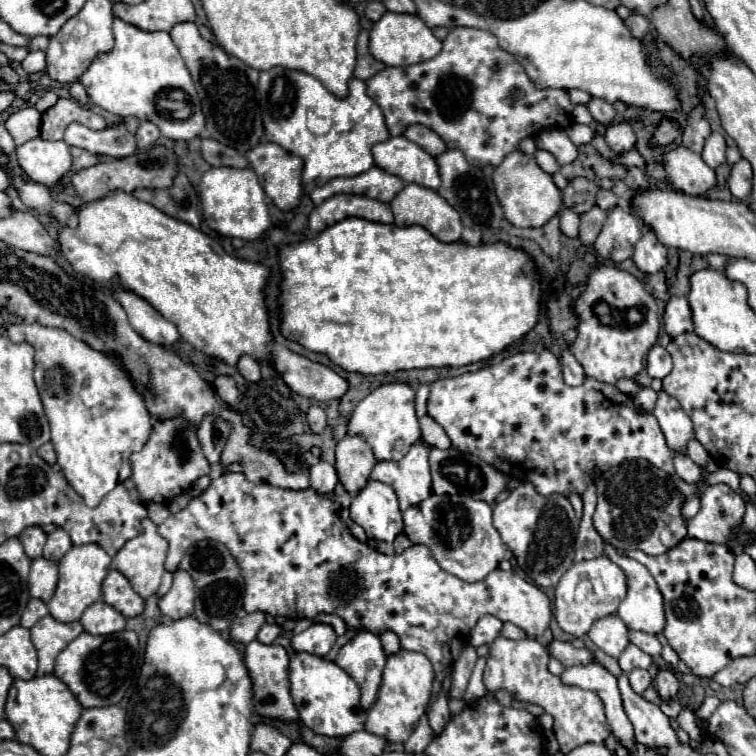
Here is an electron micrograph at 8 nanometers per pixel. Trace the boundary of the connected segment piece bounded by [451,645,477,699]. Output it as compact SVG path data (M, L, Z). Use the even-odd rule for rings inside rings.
M465 647L465 651L461 653L459 661L453 663L453 685L451 685L451 697L455 699L461 699L465 695L465 689L467 689L467 683L469 683L469 677L471 677L471 671L473 671L473 665L477 661L477 653L473 647Z

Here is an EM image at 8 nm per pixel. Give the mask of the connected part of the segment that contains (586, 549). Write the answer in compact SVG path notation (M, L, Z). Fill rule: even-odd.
M595 485L587 487L587 491L583 495L583 503L585 503L585 509L583 509L581 525L579 525L579 535L577 535L577 541L575 541L575 561L599 557L599 555L603 555L603 549L605 549L605 543L599 537L599 533L595 531L593 521L591 521L593 511L595 511L595 503L597 503Z

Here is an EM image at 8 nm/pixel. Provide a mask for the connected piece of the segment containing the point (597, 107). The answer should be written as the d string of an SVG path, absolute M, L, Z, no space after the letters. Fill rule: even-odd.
M591 99L589 103L587 103L587 109L591 111L591 115L595 117L595 121L599 121L599 123L611 123L613 119L615 119L615 109L613 109L613 105L611 103L607 103L605 99Z

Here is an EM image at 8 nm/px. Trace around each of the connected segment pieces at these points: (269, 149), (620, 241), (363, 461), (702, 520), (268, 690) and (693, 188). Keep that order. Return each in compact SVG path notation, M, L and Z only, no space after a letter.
M259 143L245 153L263 185L265 195L283 211L297 207L301 187L301 159L275 143Z
M617 205L607 211L605 225L595 241L595 251L603 259L613 259L615 263L619 263L633 255L633 247L639 237L639 219L629 209Z
M345 435L339 443L337 443L337 451L335 451L337 463L335 469L339 473L339 481L343 483L345 491L349 495L357 495L365 489L371 469L375 467L377 459L371 451L371 447L367 445L367 441L363 437L355 437L355 435Z
M713 485L703 493L703 507L697 517L687 521L687 537L729 545L729 535L737 533L745 513L743 497L729 485Z
M257 639L245 647L245 663L253 681L253 705L261 717L297 721L299 713L291 699L289 683L289 655L281 645L263 645Z
M679 145L665 155L665 171L677 191L703 197L717 187L717 173L707 167L701 155Z

